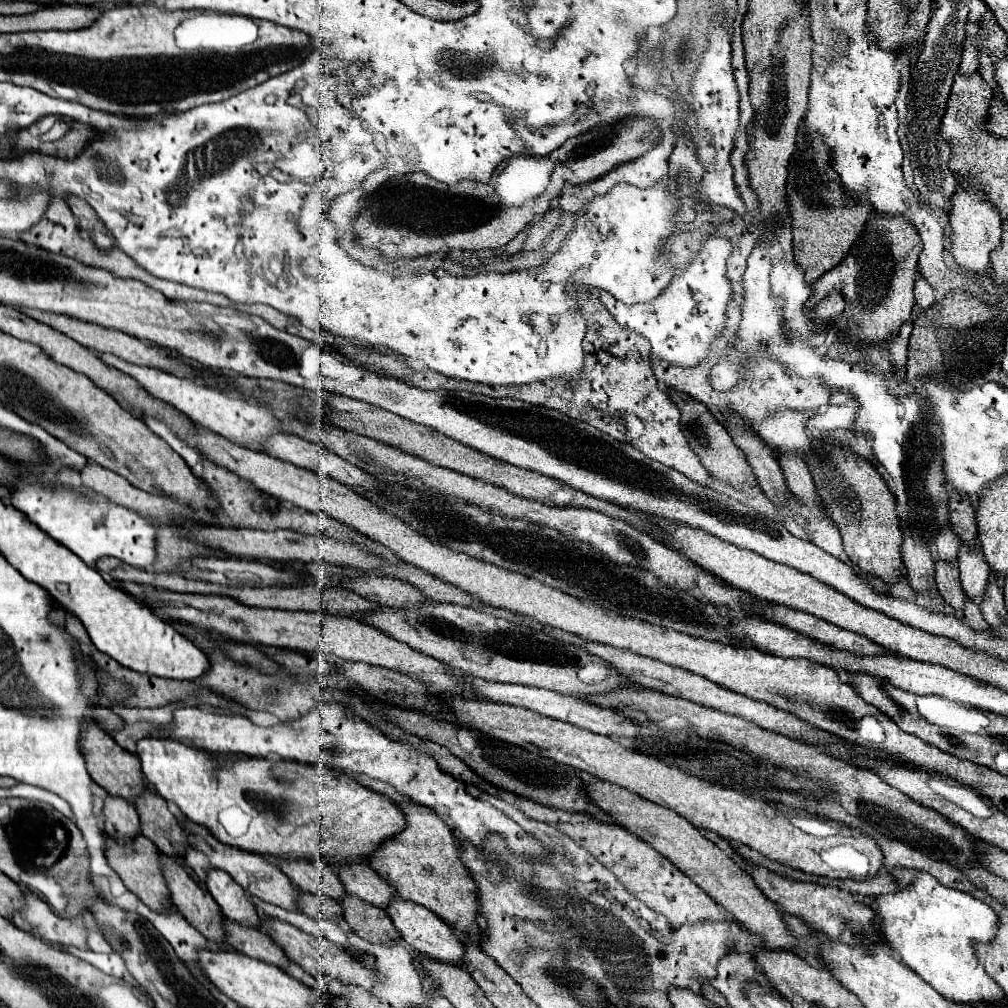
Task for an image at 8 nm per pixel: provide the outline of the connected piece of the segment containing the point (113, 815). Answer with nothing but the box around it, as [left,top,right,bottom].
[103,795,139,841]

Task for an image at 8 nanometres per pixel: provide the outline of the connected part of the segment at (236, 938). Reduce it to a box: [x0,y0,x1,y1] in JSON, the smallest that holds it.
[223,917,287,967]

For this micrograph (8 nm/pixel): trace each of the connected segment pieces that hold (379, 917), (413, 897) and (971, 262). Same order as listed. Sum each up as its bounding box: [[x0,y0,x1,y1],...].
[[341,895,399,945],[367,801,479,935],[951,185,1001,275]]

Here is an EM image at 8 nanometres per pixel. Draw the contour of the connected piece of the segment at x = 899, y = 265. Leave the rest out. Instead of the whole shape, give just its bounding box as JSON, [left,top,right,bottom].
[813,211,921,343]

